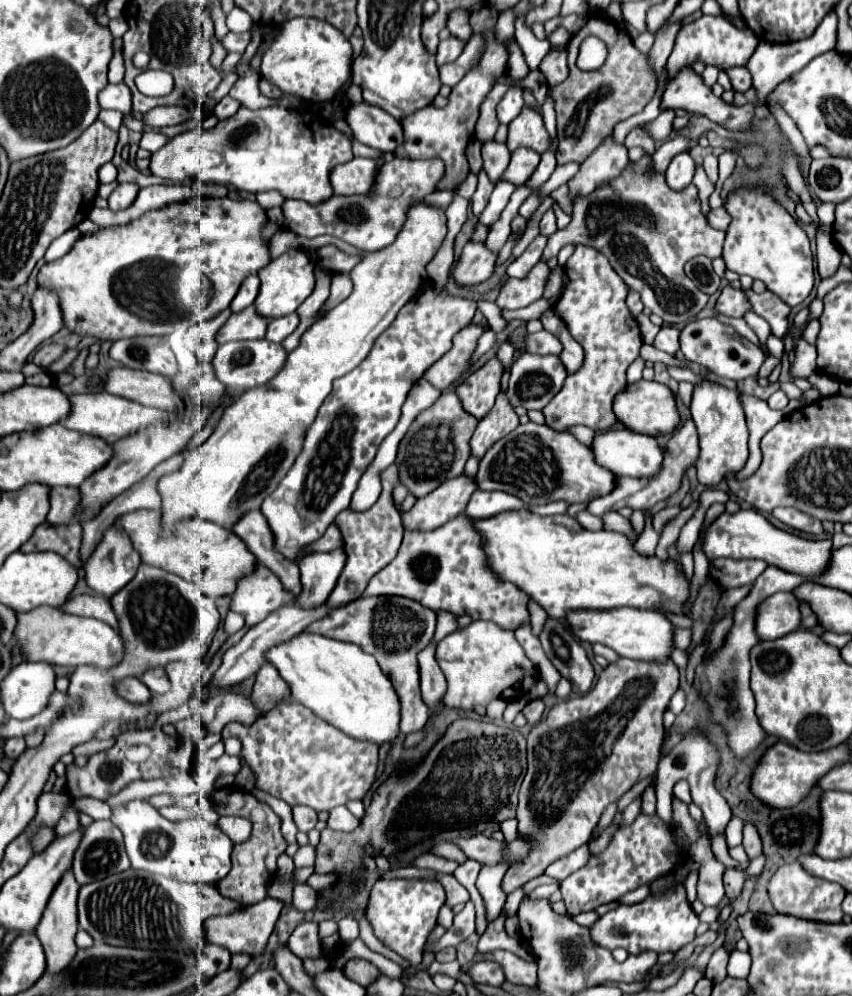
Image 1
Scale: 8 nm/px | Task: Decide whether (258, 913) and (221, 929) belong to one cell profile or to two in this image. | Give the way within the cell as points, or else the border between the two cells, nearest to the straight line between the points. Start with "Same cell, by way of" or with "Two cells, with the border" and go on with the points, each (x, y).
Same cell, by way of (240, 922)

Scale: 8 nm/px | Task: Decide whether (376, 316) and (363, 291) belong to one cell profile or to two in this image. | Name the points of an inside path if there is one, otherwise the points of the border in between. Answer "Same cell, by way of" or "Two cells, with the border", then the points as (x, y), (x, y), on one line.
Same cell, by way of (371, 304)

